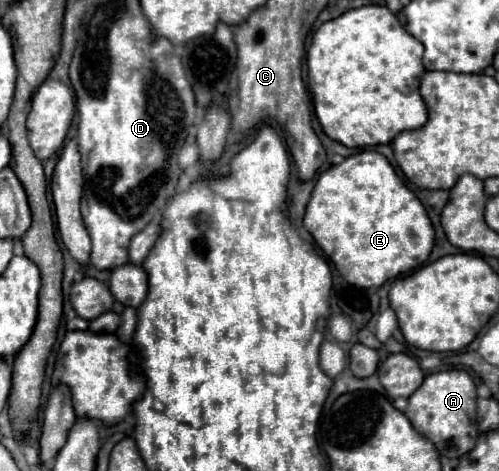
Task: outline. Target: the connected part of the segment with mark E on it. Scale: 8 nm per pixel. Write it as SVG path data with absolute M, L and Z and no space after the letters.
M375 150L357 152L317 178L303 216L303 226L315 238L315 244L323 254L337 266L339 274L359 288L383 286L391 278L409 274L427 260L435 239L431 220L419 198L403 184L387 158Z

